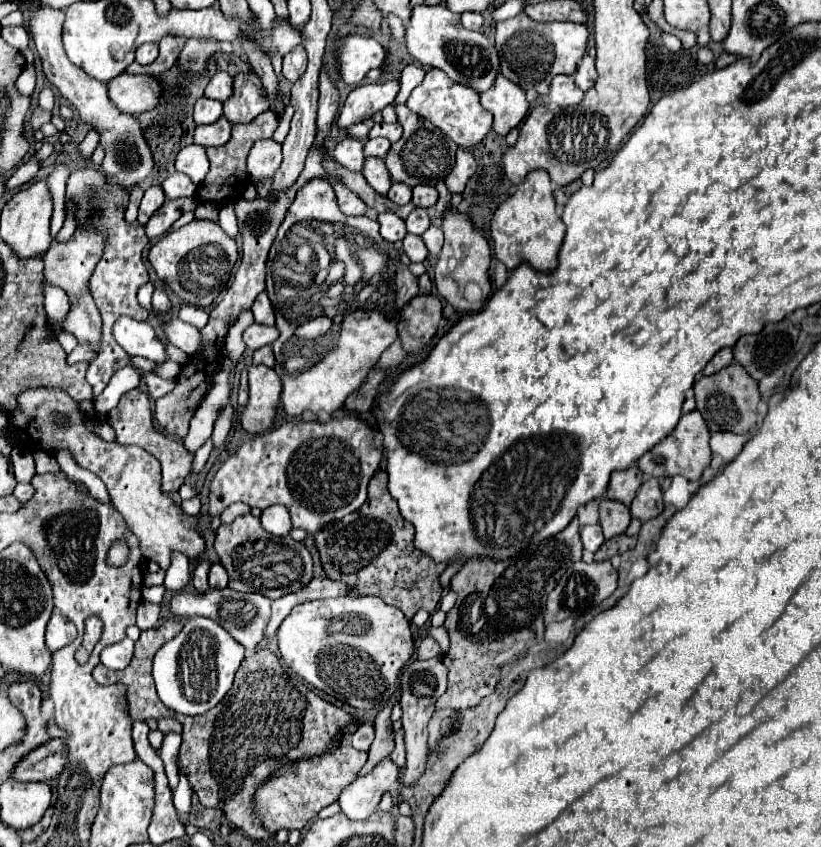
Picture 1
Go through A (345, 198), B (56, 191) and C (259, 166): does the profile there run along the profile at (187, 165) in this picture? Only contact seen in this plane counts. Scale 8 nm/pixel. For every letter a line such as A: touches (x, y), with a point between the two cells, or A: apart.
A: apart
B: apart
C: apart

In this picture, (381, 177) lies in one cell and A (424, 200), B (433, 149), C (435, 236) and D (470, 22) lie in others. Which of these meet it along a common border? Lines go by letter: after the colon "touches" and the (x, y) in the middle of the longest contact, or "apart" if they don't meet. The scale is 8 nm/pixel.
A: apart
B: touches (387, 170)
C: apart
D: apart

